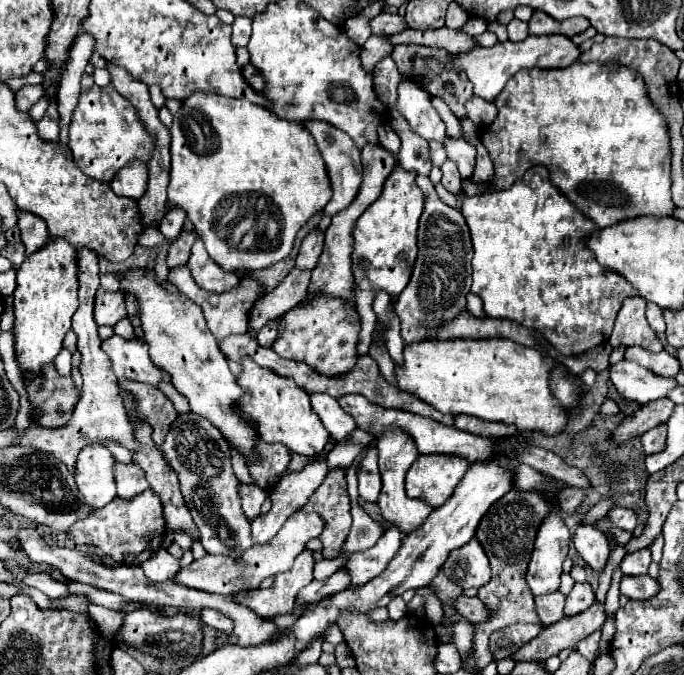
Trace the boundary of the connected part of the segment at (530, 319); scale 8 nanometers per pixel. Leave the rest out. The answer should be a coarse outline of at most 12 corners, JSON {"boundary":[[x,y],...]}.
{"boundary":[[545,167],[465,197],[471,291],[567,357],[637,295]]}

